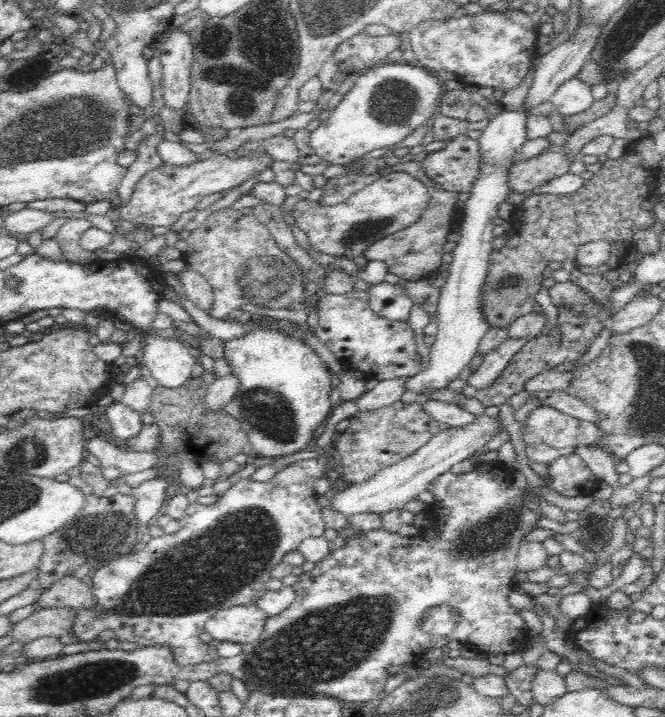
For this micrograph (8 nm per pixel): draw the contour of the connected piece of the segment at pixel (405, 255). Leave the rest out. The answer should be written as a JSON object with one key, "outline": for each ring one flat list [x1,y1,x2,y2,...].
{"outline":[[406,162,400,166,400,170,406,170,406,173,424,183,428,191,428,207,424,213,412,225,404,230,399,230,390,236,380,238,373,242,364,250,363,256,368,261,380,261,385,264,386,272,392,272,403,280,419,281,424,278,439,276,439,268,442,266,442,256,444,253,444,244,446,236,452,232,452,226,456,222,456,207,460,205,458,193,448,192,436,182,432,182,428,176,424,175,420,162]]}

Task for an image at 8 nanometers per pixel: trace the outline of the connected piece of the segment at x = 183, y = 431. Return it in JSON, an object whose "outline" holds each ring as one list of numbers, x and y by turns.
{"outline":[[214,367,206,369,202,375,190,379,179,389,154,388,149,406,142,412,154,419,154,425,160,432,159,477,168,485,176,484,180,479,180,459,178,454,188,454,194,462,201,464,212,461,220,466,232,460,236,455,243,454,253,458,253,451,248,436,242,431,240,422,228,415,223,409,212,411,206,409,206,393,213,382,216,382]]}

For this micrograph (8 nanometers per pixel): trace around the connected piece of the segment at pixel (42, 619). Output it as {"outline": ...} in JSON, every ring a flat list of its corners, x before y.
{"outline":[[42,609,29,617,12,625,6,635,12,637,12,642,28,644,42,637,58,637,70,634,72,628,72,613,68,609]]}

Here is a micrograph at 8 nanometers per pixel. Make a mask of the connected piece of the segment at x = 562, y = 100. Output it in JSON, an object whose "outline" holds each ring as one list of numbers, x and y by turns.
{"outline":[[577,77,564,82,556,92,548,98,556,112,564,118,584,112,594,101,591,87]]}

